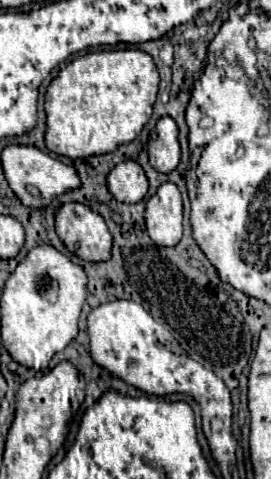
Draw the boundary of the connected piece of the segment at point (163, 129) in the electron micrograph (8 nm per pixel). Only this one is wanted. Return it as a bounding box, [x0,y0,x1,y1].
[148,117,180,173]

